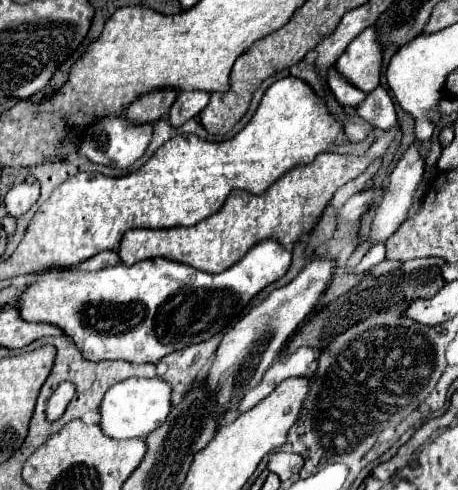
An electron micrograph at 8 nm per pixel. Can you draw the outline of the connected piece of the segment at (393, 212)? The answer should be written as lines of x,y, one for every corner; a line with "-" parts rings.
410,145
408,151
404,153
404,157
394,167
394,171
390,175
390,181
388,181
388,187
386,187
386,195
384,195
384,199
382,199
382,203
376,209
376,215
372,219
372,229
370,229
370,241
372,241
372,245
384,243
406,221
408,211
410,211
412,203
414,203
414,193
420,187
422,177
424,177
424,159
422,159
422,153
420,153
420,149
416,145

